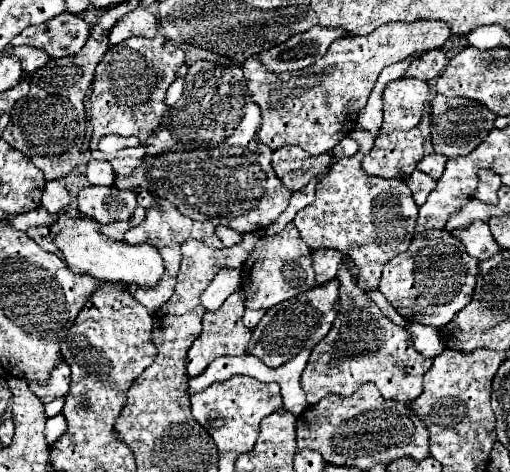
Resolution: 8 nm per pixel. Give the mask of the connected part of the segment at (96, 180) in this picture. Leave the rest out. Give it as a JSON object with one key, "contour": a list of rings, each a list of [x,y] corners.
{"contour":[[[92,159],[92,161],[88,161],[86,179],[90,181],[90,185],[112,185],[114,183],[114,171],[112,171],[108,161]]]}

